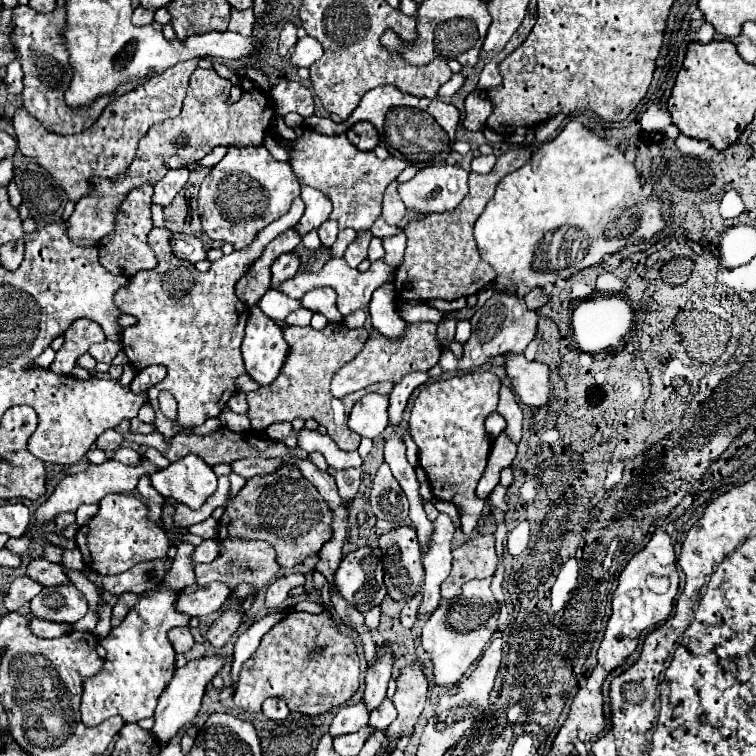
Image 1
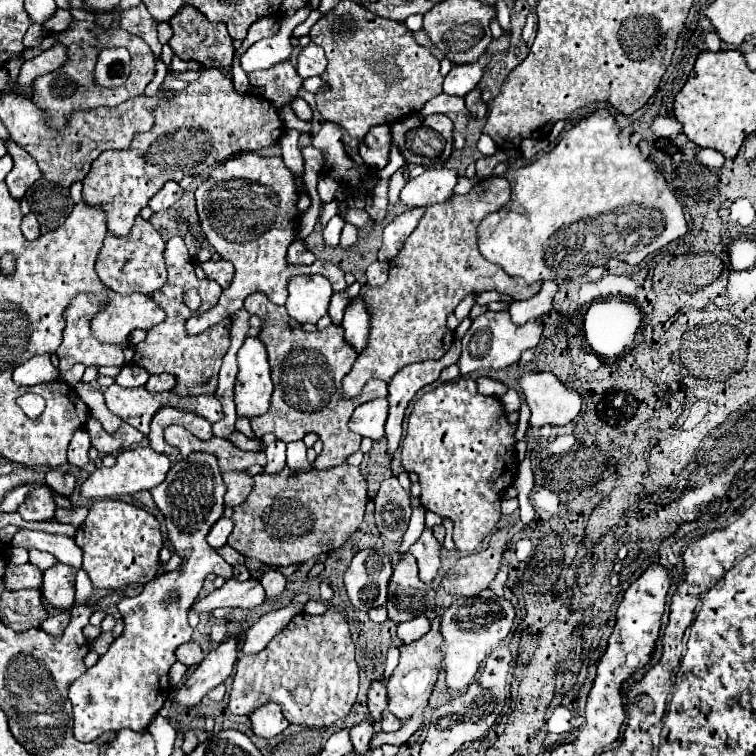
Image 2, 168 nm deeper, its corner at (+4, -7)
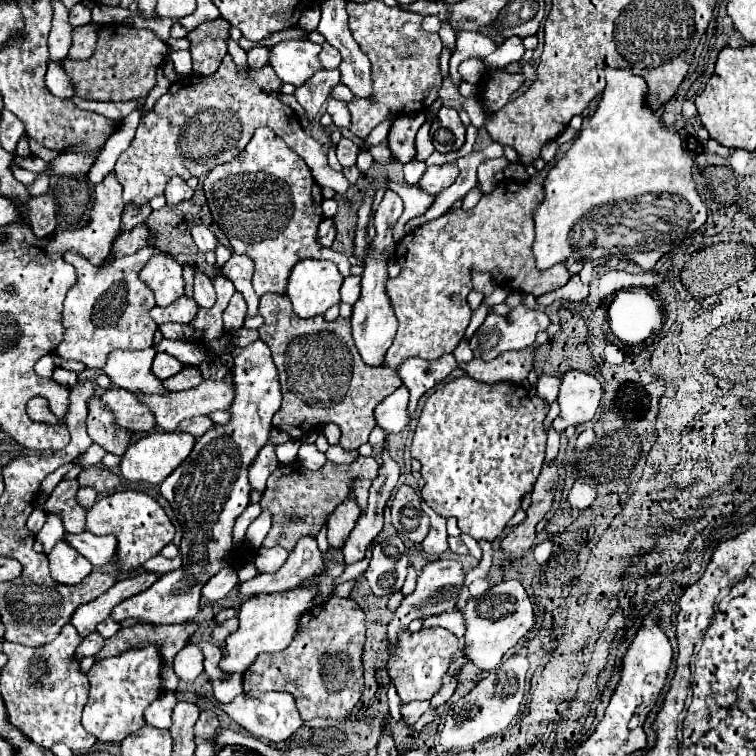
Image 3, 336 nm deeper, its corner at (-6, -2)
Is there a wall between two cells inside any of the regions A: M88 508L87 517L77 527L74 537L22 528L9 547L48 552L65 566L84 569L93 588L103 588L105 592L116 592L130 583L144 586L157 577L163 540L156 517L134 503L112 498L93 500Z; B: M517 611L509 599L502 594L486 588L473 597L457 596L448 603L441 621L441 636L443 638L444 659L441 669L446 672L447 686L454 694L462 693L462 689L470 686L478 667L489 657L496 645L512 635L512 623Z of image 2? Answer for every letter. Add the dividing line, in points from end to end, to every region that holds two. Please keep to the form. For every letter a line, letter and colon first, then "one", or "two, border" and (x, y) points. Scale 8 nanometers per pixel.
A: two, border (74, 537), (73, 539), (83, 553), (81, 567)
B: one

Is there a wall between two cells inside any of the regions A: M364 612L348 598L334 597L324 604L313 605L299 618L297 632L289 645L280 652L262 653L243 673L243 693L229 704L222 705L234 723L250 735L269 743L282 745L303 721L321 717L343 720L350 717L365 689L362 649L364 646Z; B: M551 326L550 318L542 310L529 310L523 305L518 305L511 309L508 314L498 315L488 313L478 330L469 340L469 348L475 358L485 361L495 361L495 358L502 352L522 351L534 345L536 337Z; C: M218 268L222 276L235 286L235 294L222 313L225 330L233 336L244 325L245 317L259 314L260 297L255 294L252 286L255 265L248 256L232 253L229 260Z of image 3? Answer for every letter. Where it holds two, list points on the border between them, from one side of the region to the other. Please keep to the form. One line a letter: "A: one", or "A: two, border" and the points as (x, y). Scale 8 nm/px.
A: two, border (243, 693), (255, 697), (270, 690), (288, 692), (293, 698), (295, 708), (303, 720)
B: one
C: two, border (235, 291), (237, 290), (245, 299), (246, 316)

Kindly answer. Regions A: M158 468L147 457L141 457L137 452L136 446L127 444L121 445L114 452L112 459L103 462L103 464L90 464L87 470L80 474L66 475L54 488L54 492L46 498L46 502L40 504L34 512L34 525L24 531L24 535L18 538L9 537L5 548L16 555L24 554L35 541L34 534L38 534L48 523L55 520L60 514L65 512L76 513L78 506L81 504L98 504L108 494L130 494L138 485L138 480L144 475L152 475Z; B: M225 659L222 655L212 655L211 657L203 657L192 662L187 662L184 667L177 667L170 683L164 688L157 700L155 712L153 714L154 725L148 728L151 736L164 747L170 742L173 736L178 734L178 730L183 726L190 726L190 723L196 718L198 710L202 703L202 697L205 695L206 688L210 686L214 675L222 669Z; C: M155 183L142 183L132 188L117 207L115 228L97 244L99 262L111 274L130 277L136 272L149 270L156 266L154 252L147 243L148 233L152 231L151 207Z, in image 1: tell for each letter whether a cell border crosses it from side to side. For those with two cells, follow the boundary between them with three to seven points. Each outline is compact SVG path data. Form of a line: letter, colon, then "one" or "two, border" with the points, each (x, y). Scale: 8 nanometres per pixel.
A: two, border (141, 457), (136, 463), (132, 464), (112, 459)
B: one
C: one

